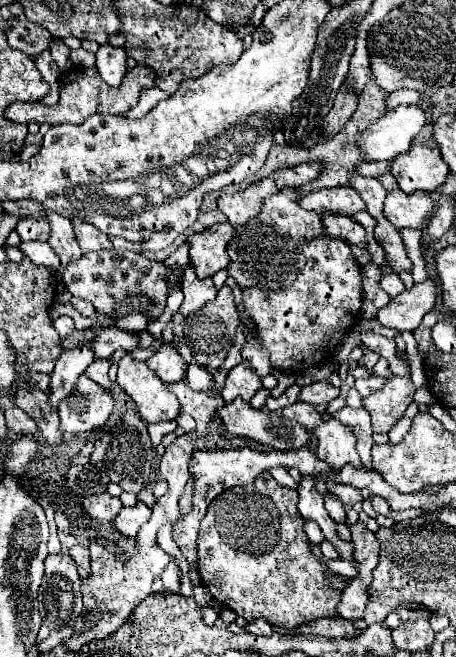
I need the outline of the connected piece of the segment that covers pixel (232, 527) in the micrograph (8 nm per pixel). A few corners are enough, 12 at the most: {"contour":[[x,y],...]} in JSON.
{"contour":[[297,491],[217,495],[197,571],[219,605],[285,631],[335,617]]}

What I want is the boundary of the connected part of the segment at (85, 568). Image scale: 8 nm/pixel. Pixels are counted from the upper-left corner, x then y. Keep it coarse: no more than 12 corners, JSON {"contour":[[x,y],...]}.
{"contour":[[69,549],[81,577],[89,575],[89,549]]}

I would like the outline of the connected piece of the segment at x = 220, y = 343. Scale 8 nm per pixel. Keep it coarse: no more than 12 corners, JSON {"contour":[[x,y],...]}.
{"contour":[[231,287],[187,315],[185,341],[207,371],[235,341],[239,315]]}

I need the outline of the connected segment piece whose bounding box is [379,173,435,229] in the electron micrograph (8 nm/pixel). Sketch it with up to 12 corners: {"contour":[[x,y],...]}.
{"contour":[[393,175],[387,189],[385,217],[397,229],[423,229],[433,211],[425,191],[407,195]]}

